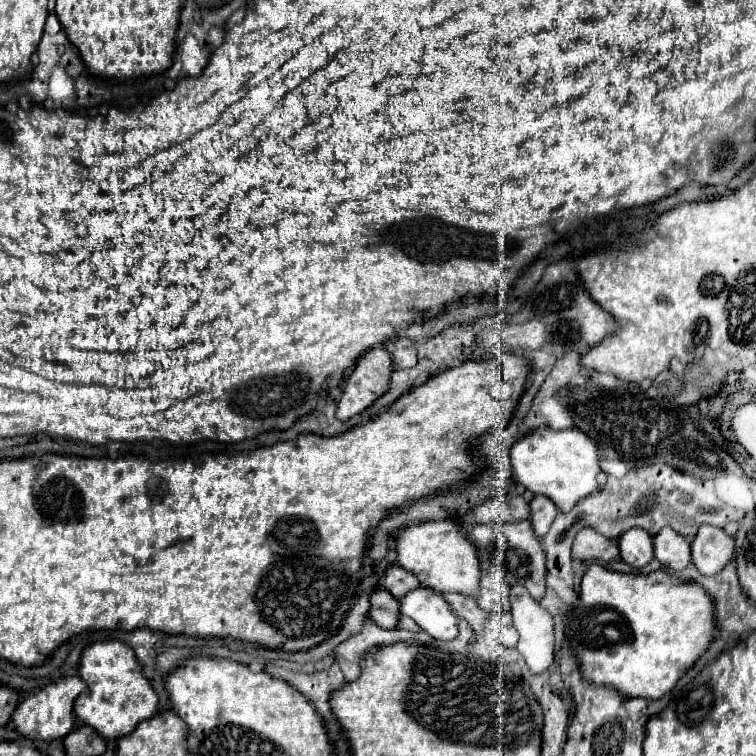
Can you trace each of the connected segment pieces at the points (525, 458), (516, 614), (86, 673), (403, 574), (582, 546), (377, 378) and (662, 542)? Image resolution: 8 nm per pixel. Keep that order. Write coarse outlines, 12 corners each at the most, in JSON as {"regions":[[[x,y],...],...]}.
{"regions":[[[577,428],[511,446],[515,484],[561,512],[599,490],[597,446]],[[523,586],[511,590],[517,652],[531,672],[553,662],[553,618]],[[95,642],[73,714],[105,740],[157,712],[133,650]],[[389,566],[381,588],[395,598],[419,588],[413,574],[401,566]],[[593,528],[573,540],[573,558],[609,562],[619,558],[617,540]],[[387,350],[363,352],[341,388],[337,418],[349,420],[387,390]],[[669,526],[653,536],[655,558],[679,572],[691,562],[689,542]]]}

